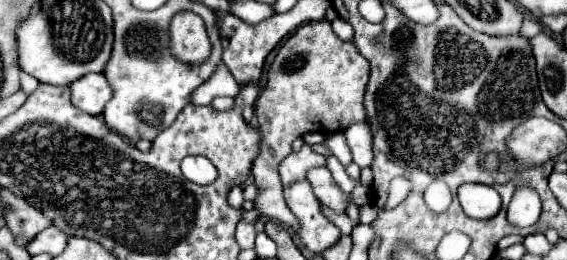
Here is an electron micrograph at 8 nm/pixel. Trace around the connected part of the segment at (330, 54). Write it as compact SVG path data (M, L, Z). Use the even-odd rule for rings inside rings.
M329 21L305 23L279 49L275 61L267 73L267 87L261 91L255 103L255 113L259 117L259 129L263 133L261 155L253 165L255 185L261 189L255 197L255 209L275 221L285 221L295 231L299 231L297 221L289 213L283 199L283 187L277 173L279 163L291 153L291 143L309 133L337 133L353 123L363 123L367 119L363 107L363 95L369 81L369 61L357 51L353 43L341 41Z

